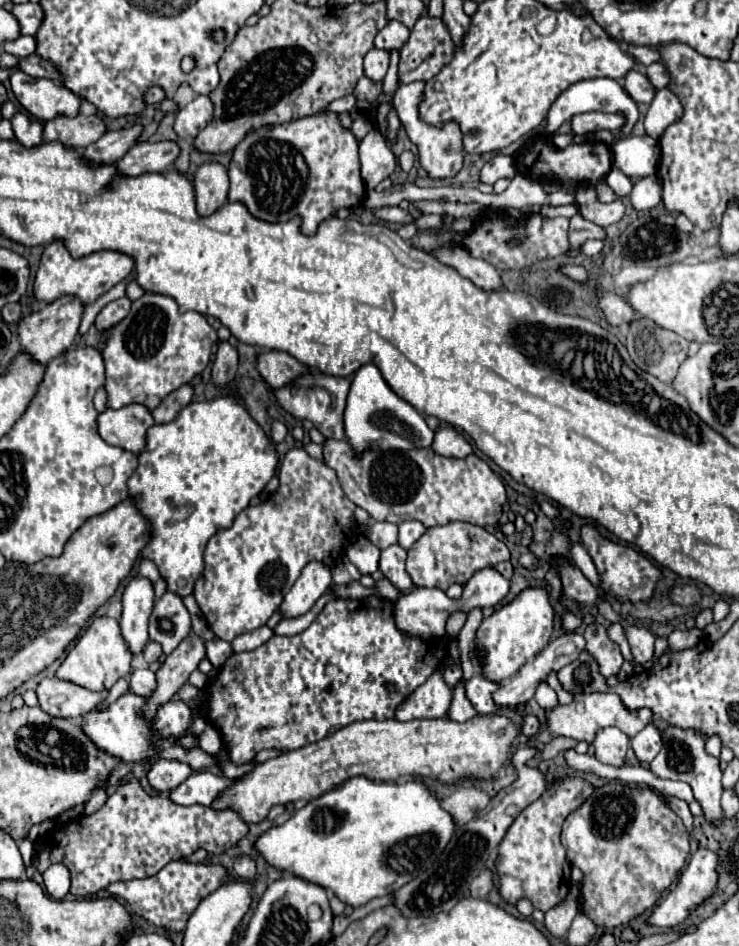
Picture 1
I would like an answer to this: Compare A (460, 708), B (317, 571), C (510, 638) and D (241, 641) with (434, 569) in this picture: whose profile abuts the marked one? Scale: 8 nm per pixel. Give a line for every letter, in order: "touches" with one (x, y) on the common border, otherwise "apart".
A: apart
B: apart
C: apart
D: apart

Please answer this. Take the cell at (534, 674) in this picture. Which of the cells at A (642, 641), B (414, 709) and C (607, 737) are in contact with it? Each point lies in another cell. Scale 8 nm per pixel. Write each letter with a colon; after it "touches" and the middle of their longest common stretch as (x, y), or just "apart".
A: apart
B: apart
C: apart

